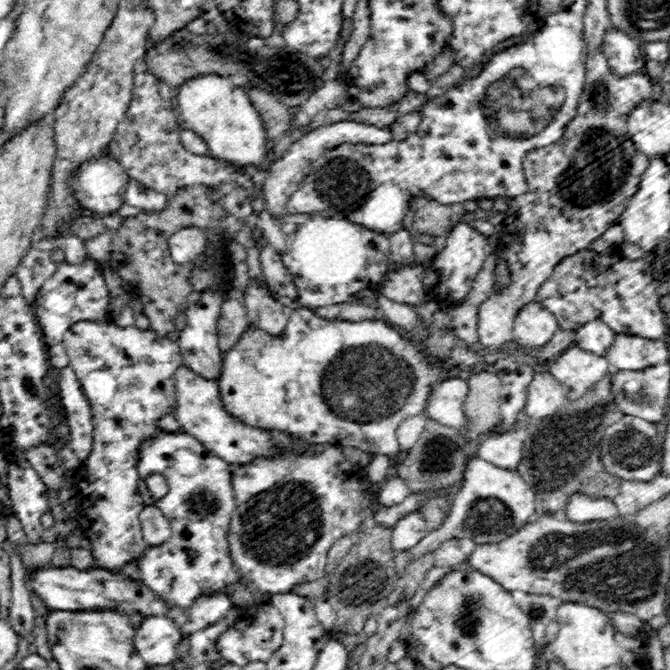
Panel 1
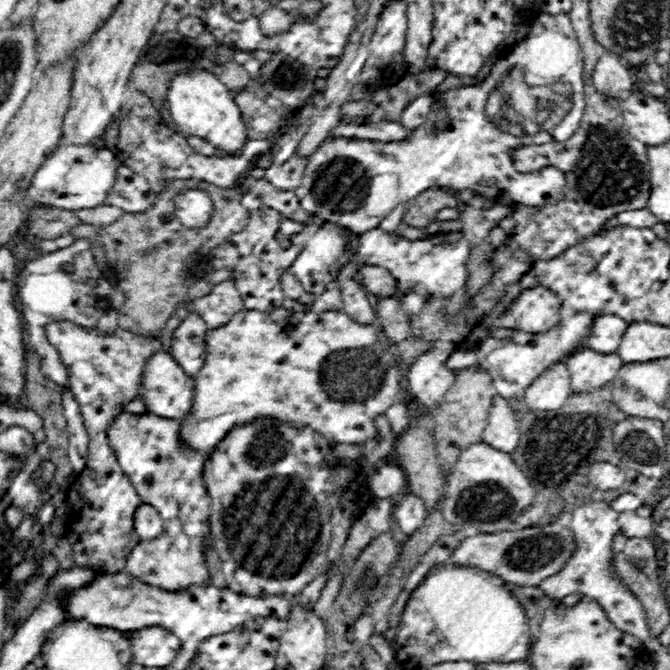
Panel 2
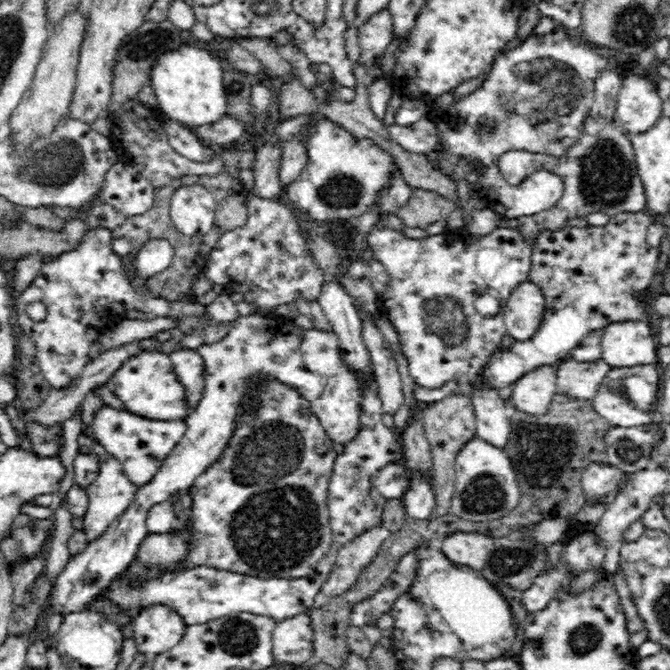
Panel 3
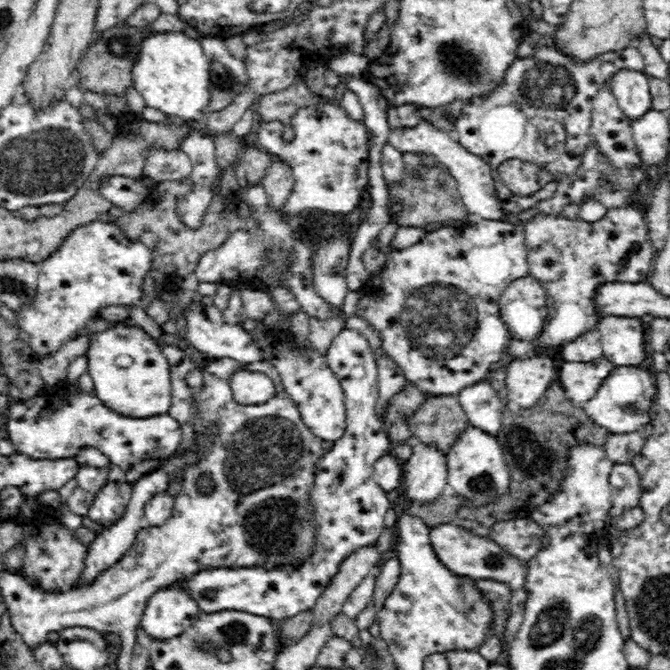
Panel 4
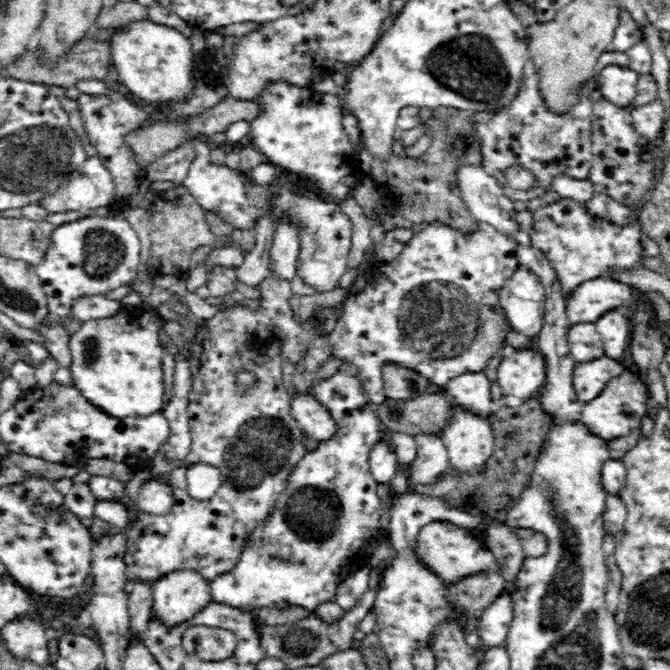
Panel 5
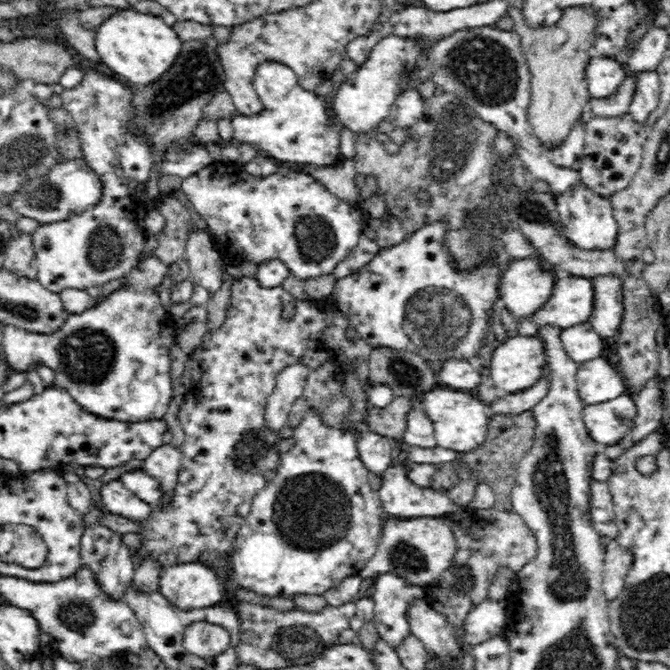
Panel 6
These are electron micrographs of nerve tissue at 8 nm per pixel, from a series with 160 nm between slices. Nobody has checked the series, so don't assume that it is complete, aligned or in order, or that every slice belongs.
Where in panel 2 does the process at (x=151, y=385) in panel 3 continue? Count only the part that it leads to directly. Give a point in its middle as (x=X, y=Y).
(x=167, y=391)

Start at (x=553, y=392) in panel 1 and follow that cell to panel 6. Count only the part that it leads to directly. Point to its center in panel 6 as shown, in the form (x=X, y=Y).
(x=519, y=363)

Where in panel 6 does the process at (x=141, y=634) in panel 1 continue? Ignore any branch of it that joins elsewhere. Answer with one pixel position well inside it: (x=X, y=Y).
(x=190, y=587)

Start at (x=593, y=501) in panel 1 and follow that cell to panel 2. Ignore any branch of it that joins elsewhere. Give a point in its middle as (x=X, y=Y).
(x=590, y=574)

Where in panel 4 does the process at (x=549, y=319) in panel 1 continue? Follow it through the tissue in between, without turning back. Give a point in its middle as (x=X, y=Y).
(x=523, y=306)

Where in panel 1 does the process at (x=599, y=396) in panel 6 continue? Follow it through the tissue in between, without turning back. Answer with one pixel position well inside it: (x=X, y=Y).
(x=577, y=370)

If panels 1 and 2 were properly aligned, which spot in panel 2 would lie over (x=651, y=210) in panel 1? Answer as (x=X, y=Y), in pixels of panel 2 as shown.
(x=665, y=205)

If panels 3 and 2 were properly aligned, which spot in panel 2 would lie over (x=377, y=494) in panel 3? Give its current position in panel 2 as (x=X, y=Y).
(x=371, y=491)

